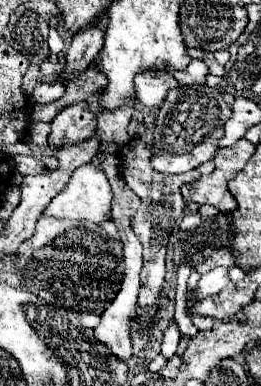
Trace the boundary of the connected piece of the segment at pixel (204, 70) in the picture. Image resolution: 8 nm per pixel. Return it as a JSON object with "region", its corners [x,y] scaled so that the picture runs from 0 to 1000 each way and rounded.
{"region":[[[736,153],[728,168],[705,184],[674,184],[667,174],[651,174],[651,189],[667,194],[667,205],[690,220],[774,225],[782,210],[789,210],[789,194],[797,194],[797,174],[789,174],[789,163],[774,153]]]}

